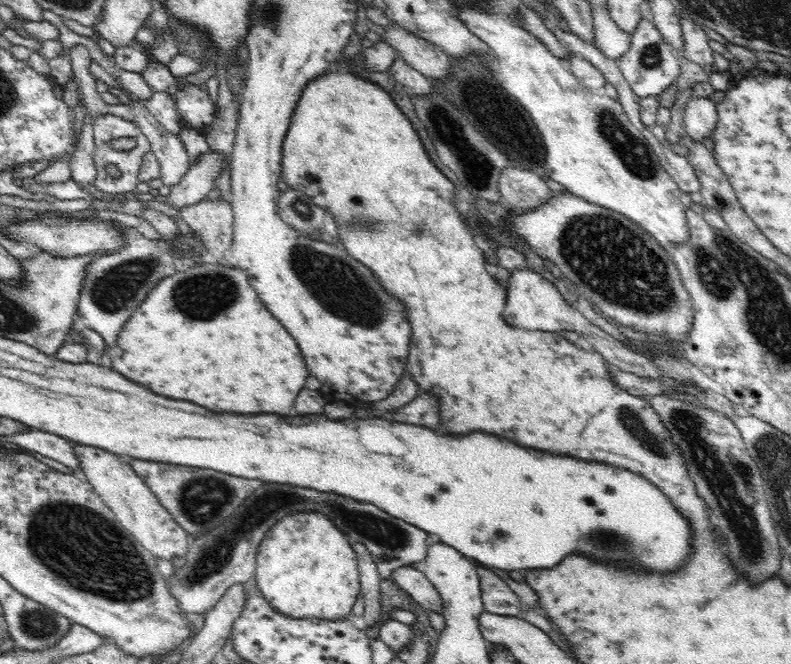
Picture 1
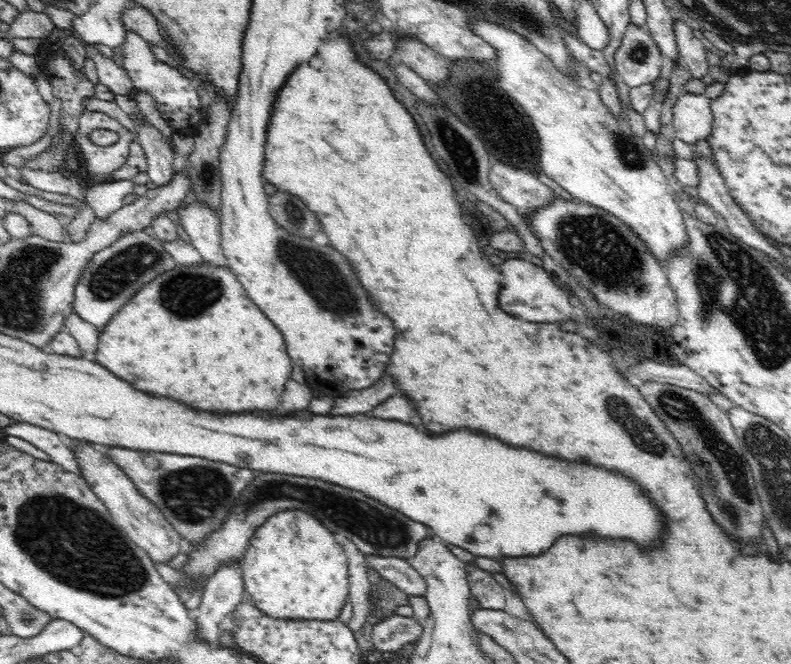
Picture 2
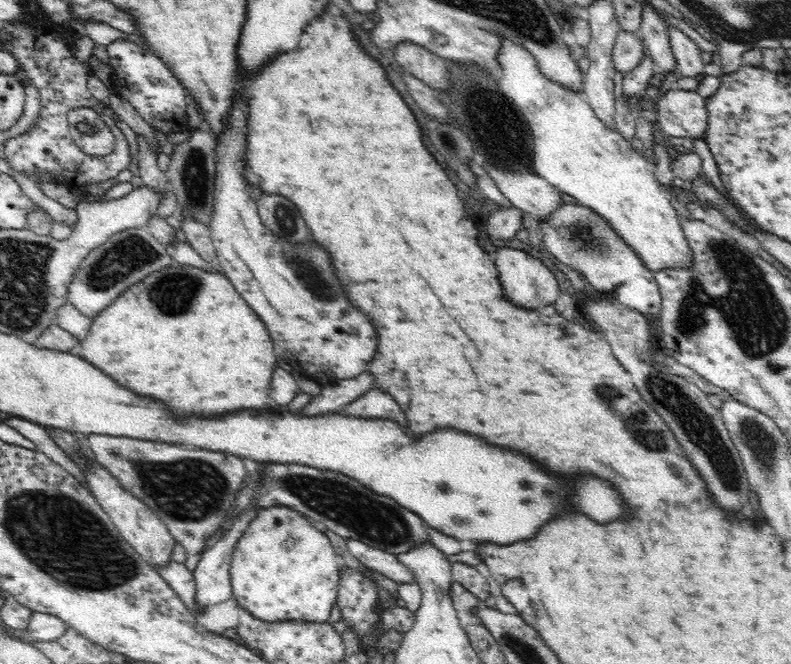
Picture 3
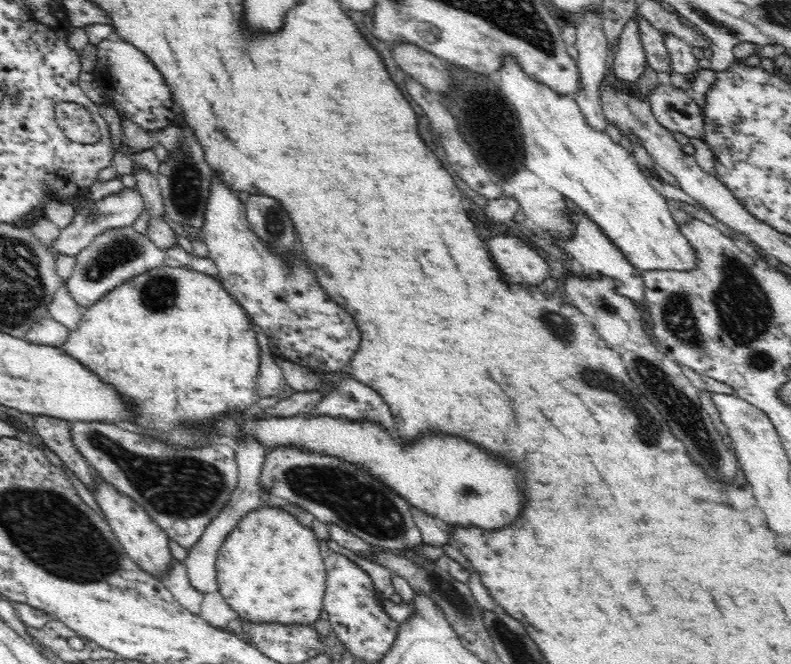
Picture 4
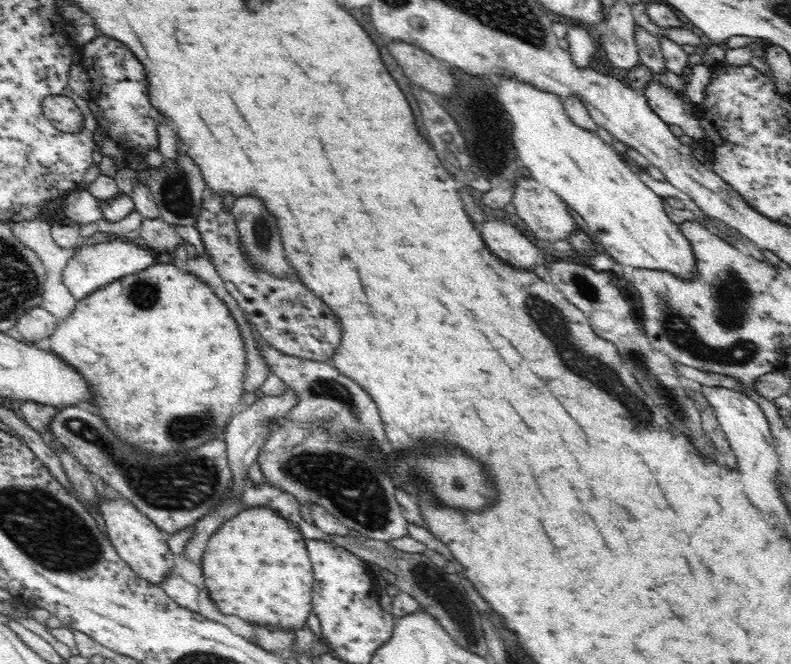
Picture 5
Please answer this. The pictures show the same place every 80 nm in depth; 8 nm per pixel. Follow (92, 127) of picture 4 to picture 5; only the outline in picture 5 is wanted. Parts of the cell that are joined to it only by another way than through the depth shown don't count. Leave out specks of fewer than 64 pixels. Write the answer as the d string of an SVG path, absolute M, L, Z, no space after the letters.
M50 96L44 100L46 118L62 132L80 132L80 124L84 124L81 105L76 106L71 98Z

